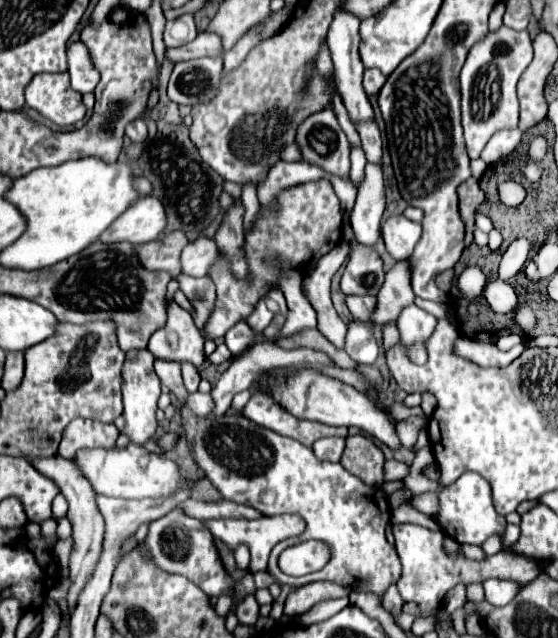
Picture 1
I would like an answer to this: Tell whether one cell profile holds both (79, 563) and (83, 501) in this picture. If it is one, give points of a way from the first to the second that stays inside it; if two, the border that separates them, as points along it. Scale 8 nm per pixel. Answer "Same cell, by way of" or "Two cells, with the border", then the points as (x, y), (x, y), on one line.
Same cell, by way of (85, 544)

